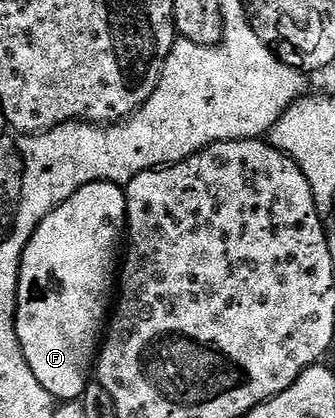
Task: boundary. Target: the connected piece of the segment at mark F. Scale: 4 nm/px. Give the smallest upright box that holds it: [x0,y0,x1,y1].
[17,183,126,400]

